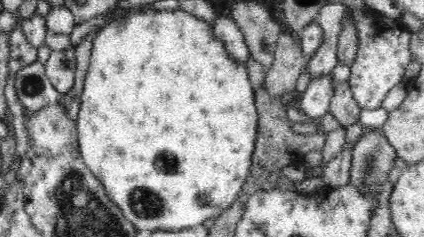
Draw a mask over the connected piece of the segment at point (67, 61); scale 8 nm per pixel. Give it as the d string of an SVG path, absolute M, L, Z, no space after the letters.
M73 49L51 51L45 69L58 94L66 95L74 82L76 72L76 56Z

